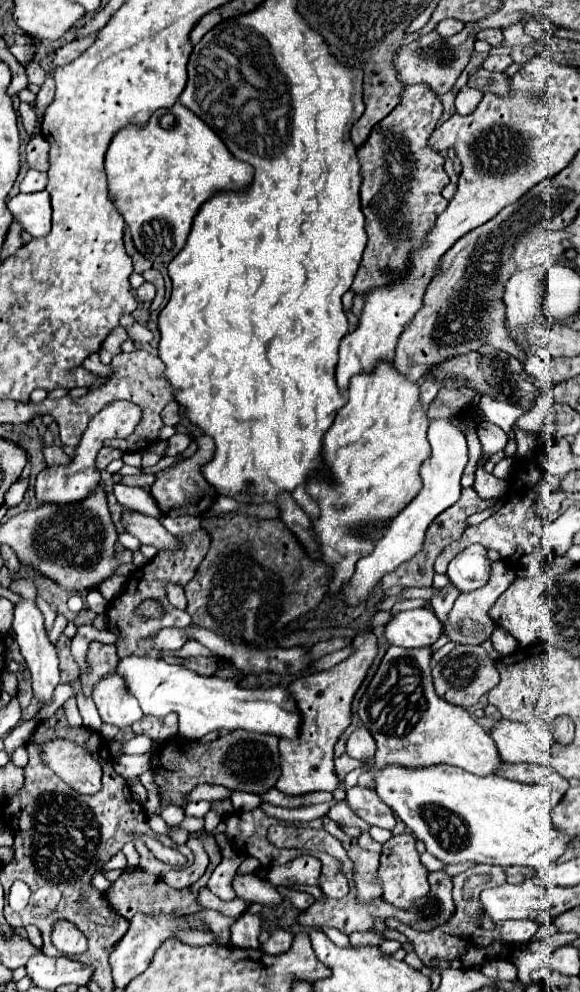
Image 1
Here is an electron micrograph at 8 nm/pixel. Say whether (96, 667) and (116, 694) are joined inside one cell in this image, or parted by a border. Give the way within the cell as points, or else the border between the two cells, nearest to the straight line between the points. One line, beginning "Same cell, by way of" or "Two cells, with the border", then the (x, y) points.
Two cells, with the border (90, 695), (90, 693), (93, 691), (93, 686), (97, 684), (97, 682), (99, 682), (101, 678), (104, 678), (107, 674), (114, 673)

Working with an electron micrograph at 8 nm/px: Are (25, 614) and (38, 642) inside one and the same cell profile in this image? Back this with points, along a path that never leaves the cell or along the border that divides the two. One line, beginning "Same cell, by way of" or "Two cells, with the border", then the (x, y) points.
Same cell, by way of (36, 642)

